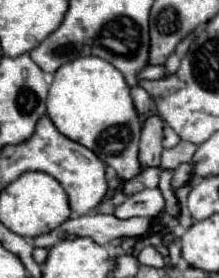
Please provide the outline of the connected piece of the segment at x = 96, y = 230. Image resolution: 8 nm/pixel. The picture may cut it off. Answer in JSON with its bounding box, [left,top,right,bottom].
[35,213,175,248]

